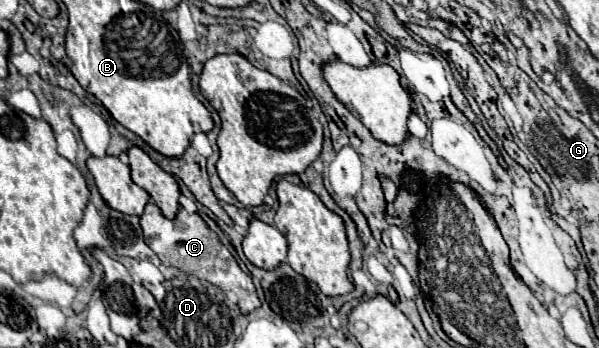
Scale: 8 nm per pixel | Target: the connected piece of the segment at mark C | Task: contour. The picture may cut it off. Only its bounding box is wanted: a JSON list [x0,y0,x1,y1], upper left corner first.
[140,202,260,314]

